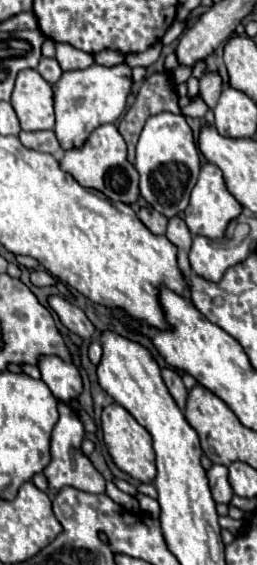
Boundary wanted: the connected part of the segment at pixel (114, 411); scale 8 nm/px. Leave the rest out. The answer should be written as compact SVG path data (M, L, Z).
M112 403L102 409L102 431L104 441L108 445L108 451L114 459L114 463L132 475L134 479L140 479L142 483L154 481L156 465L154 465L154 449L152 449L152 435L118 403Z

